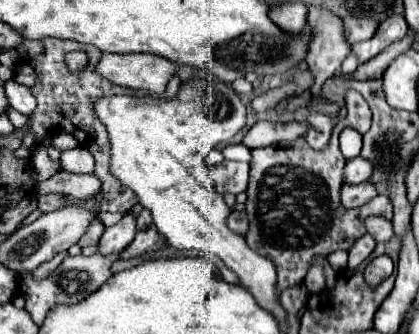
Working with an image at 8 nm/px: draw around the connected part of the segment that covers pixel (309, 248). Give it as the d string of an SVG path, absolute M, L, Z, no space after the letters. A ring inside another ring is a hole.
M346 90L344 102L348 114L344 120L338 120L334 124L330 144L324 150L318 152L310 146L268 146L250 150L250 184L246 190L248 232L244 238L246 242L250 242L250 248L270 258L276 270L280 270L280 278L276 282L278 296L282 290L304 280L316 256L328 256L336 250L350 250L350 246L362 234L366 234L364 218L384 216L392 220L392 204L364 204L362 208L350 212L340 204L342 172L346 160L338 148L338 136L344 128L366 132L372 120L370 108L358 92Z

